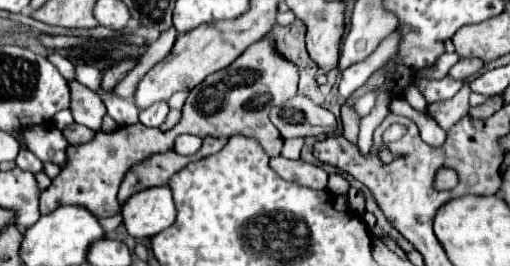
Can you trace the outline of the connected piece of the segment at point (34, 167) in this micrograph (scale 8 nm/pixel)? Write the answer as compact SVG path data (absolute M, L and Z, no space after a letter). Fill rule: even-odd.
M22 148L20 154L16 156L16 166L22 168L22 170L28 170L32 174L38 174L42 172L42 162L28 150L28 148Z

